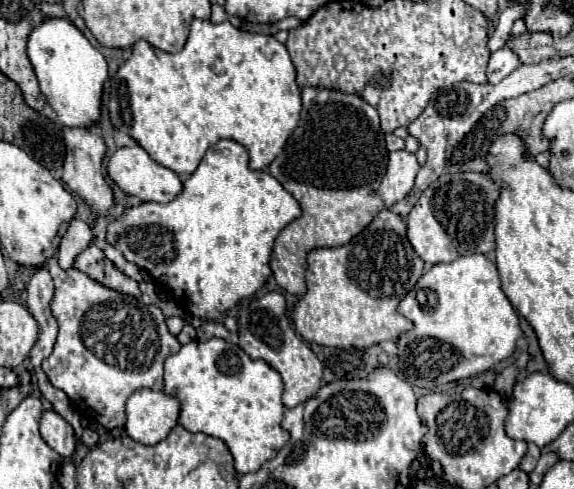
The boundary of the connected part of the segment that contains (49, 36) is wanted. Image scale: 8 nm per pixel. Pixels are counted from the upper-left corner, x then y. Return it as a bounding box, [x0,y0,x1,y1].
[27,17,107,127]

